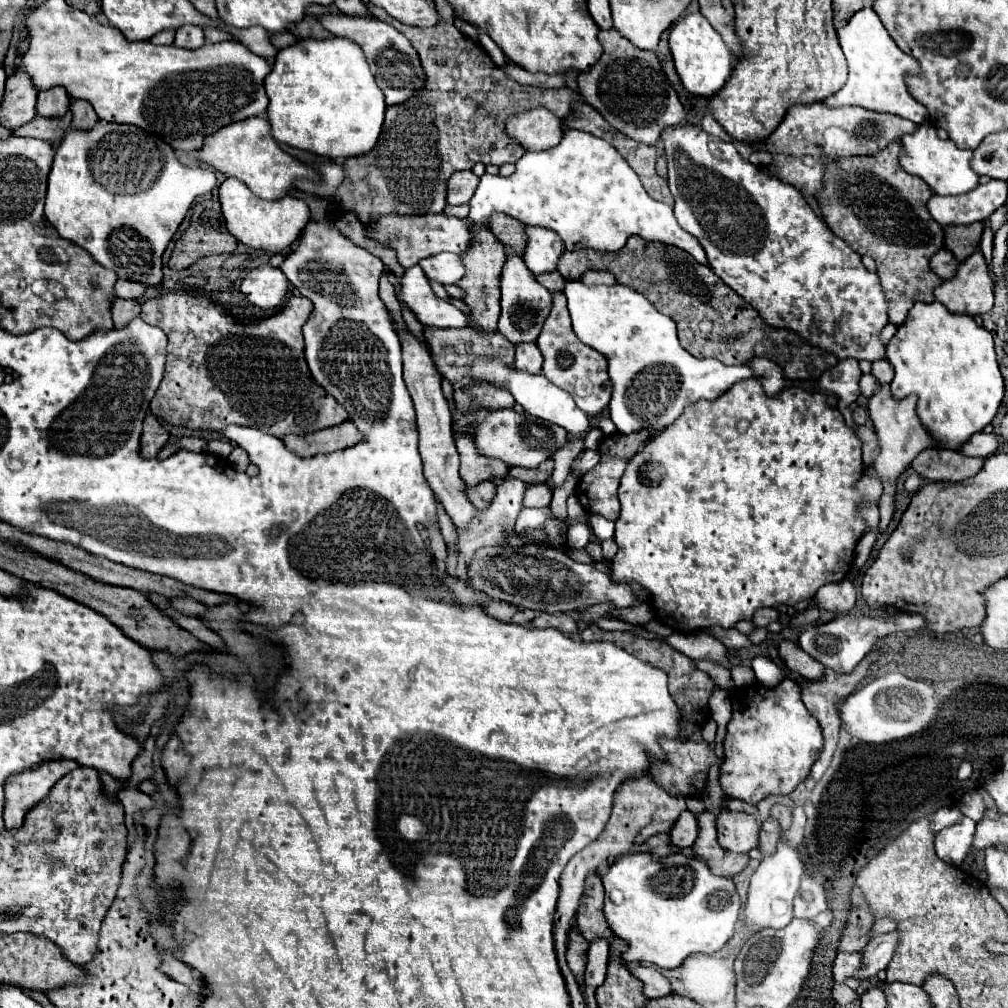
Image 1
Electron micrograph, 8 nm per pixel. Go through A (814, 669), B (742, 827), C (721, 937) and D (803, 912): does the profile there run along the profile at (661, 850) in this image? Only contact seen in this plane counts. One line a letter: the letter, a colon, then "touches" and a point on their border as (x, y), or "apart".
A: apart
B: apart
C: touches (664, 856)
D: apart

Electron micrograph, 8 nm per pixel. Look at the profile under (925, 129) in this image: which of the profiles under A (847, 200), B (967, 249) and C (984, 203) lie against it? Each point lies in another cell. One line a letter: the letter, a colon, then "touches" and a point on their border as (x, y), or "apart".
A: touches (910, 172)
B: apart
C: touches (956, 194)

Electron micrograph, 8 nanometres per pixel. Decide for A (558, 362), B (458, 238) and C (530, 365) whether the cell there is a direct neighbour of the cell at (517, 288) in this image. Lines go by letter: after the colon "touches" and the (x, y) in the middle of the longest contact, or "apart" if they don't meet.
A: touches (546, 318)
B: apart
C: touches (524, 342)

